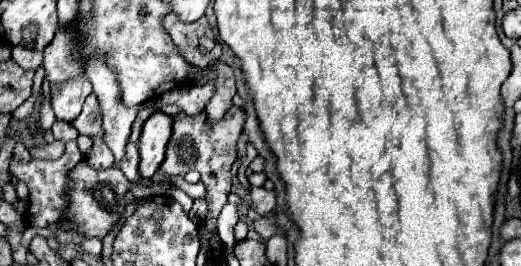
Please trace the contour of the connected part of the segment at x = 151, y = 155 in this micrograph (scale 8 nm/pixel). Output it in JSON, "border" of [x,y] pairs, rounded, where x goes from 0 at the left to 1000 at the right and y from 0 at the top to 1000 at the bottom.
{"border":[[[311,417],[292,425],[276,462],[273,508],[265,530],[269,658],[276,673],[288,673],[307,635],[326,515],[330,515],[330,440]]]}

